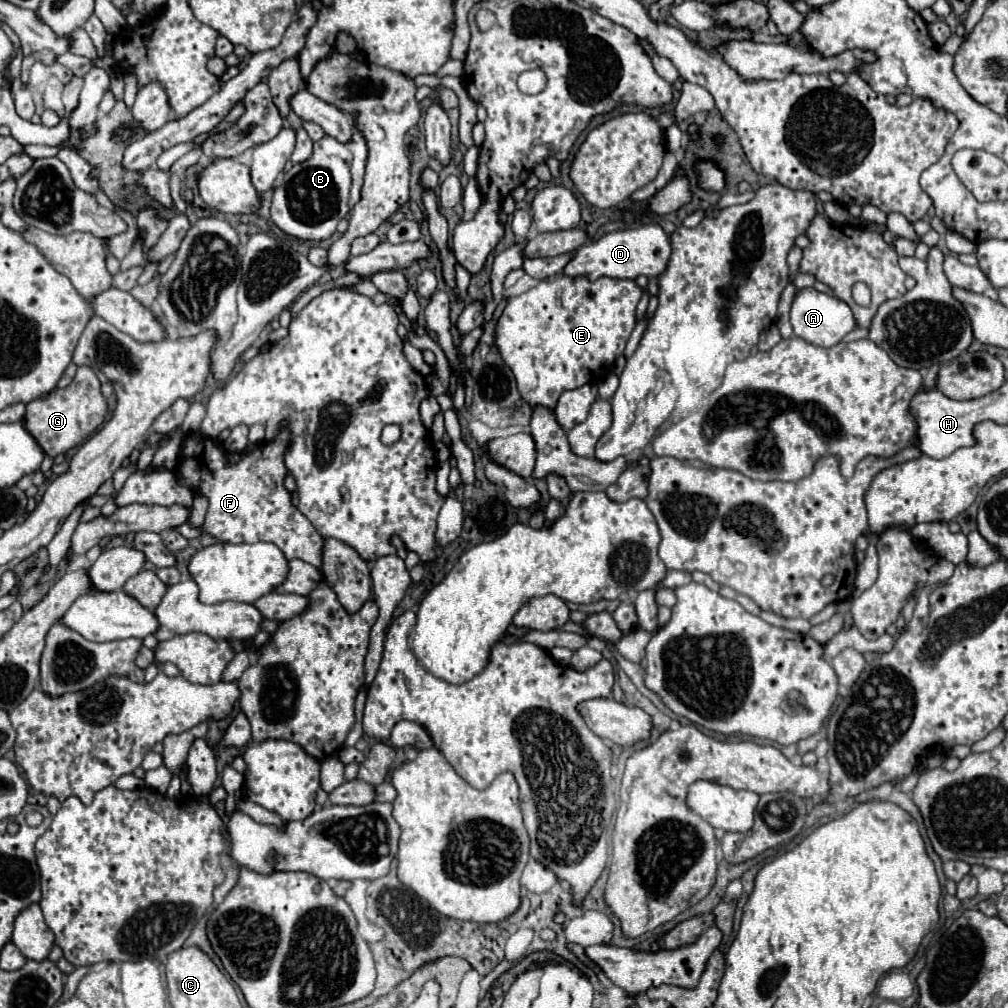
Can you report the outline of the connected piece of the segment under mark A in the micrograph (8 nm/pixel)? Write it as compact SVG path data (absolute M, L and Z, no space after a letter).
M809 287L809 289L797 291L797 295L795 295L795 301L791 307L791 325L793 325L795 335L809 341L811 345L833 347L833 345L841 343L841 339L851 329L855 329L855 319L853 319L851 309L847 307L847 303L839 301L833 295L825 295L825 293L819 293Z

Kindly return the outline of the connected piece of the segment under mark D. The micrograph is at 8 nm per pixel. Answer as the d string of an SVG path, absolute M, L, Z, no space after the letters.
M645 223L633 229L621 229L603 235L595 243L589 241L575 251L575 257L567 263L565 275L587 275L589 279L599 277L613 277L613 279L637 279L639 275L645 277L659 277L669 263L669 253L673 247L669 245L669 235L657 223Z

